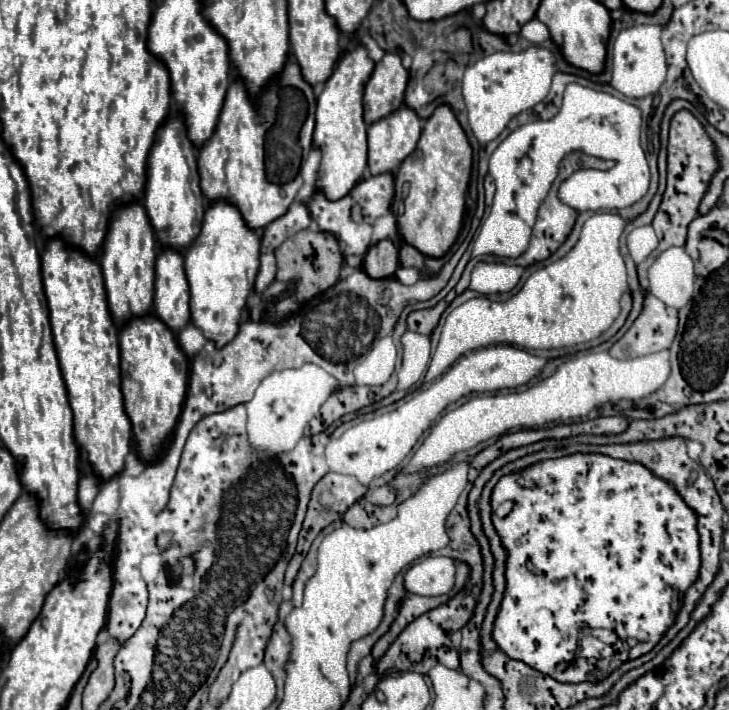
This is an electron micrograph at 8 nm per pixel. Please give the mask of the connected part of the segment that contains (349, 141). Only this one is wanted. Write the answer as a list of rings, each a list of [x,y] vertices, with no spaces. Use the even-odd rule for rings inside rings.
[[[358,44],[338,60],[318,98],[314,144],[322,152],[322,164],[318,170],[316,188],[322,190],[330,200],[346,196],[362,178],[362,172],[366,168],[366,124],[362,118],[362,92],[372,70],[374,62],[368,56],[368,50]]]

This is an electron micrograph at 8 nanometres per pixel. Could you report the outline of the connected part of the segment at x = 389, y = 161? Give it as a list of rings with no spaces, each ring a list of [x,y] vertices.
[[[402,104],[392,116],[368,126],[368,168],[370,174],[394,172],[414,152],[422,132],[422,120]]]

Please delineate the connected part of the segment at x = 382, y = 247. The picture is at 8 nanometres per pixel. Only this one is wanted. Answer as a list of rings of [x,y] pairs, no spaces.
[[[390,238],[372,244],[364,258],[364,270],[370,278],[390,278],[398,266],[398,248]]]

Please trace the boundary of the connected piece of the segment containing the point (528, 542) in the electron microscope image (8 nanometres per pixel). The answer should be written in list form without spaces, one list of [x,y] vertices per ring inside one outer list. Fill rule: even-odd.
[[[570,454],[562,458],[544,460],[538,464],[532,464],[520,472],[506,474],[498,480],[498,484],[492,490],[490,496],[492,506],[492,524],[500,536],[502,548],[506,550],[506,590],[500,604],[500,610],[494,620],[492,638],[496,640],[498,648],[506,652],[510,658],[526,662],[534,670],[552,676],[558,682],[584,682],[584,680],[604,680],[612,670],[616,670],[622,662],[638,658],[654,648],[654,644],[662,638],[662,634],[674,624],[678,610],[682,608],[682,598],[688,586],[698,578],[700,570],[700,534],[696,528],[696,512],[682,500],[678,490],[664,478],[658,478],[654,472],[650,472],[646,466],[638,462],[626,462],[618,460],[606,454]],[[592,630],[610,630],[616,634],[616,644],[606,644],[598,636],[592,634]]]

